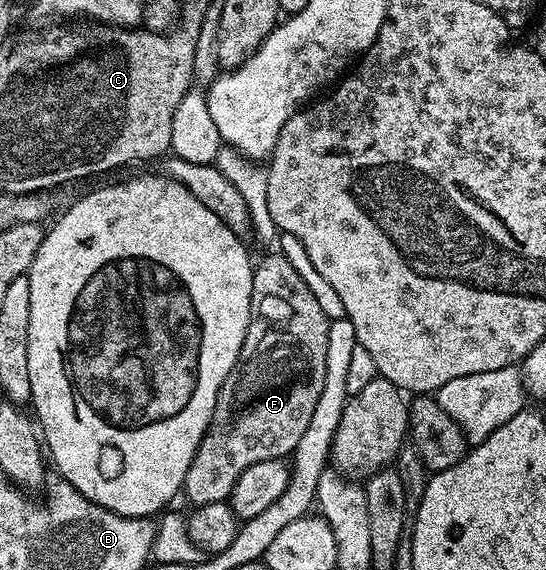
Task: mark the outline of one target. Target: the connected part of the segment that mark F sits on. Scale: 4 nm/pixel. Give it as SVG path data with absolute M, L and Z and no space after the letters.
M274 253L254 266L253 319L249 323L237 364L231 369L217 395L217 412L213 415L213 422L209 424L209 432L203 437L187 469L183 495L190 499L193 507L226 502L241 474L251 469L251 465L259 461L292 456L299 445L299 439L310 424L319 395L323 392L330 322L319 307L315 293L311 293L311 289L307 287L307 281L299 277L295 265L291 265L285 255Z

